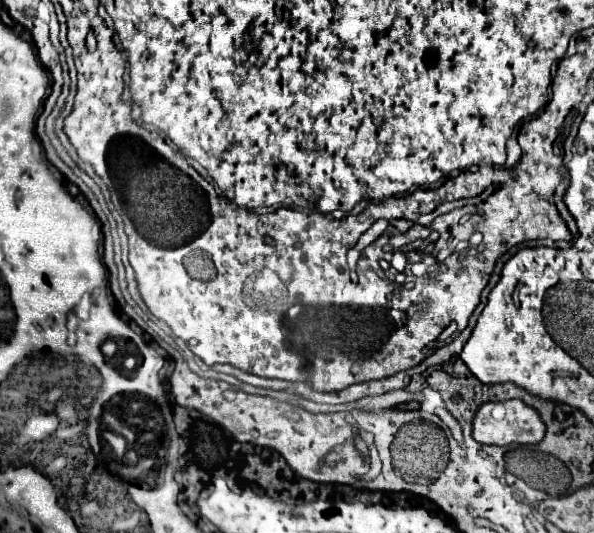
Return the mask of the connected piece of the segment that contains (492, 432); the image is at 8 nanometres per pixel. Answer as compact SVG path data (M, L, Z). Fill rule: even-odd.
M510 399L504 403L484 403L478 407L472 421L472 437L482 445L496 445L496 447L506 447L512 443L534 445L542 441L544 431L546 427L540 415L528 405L524 405L520 399Z

